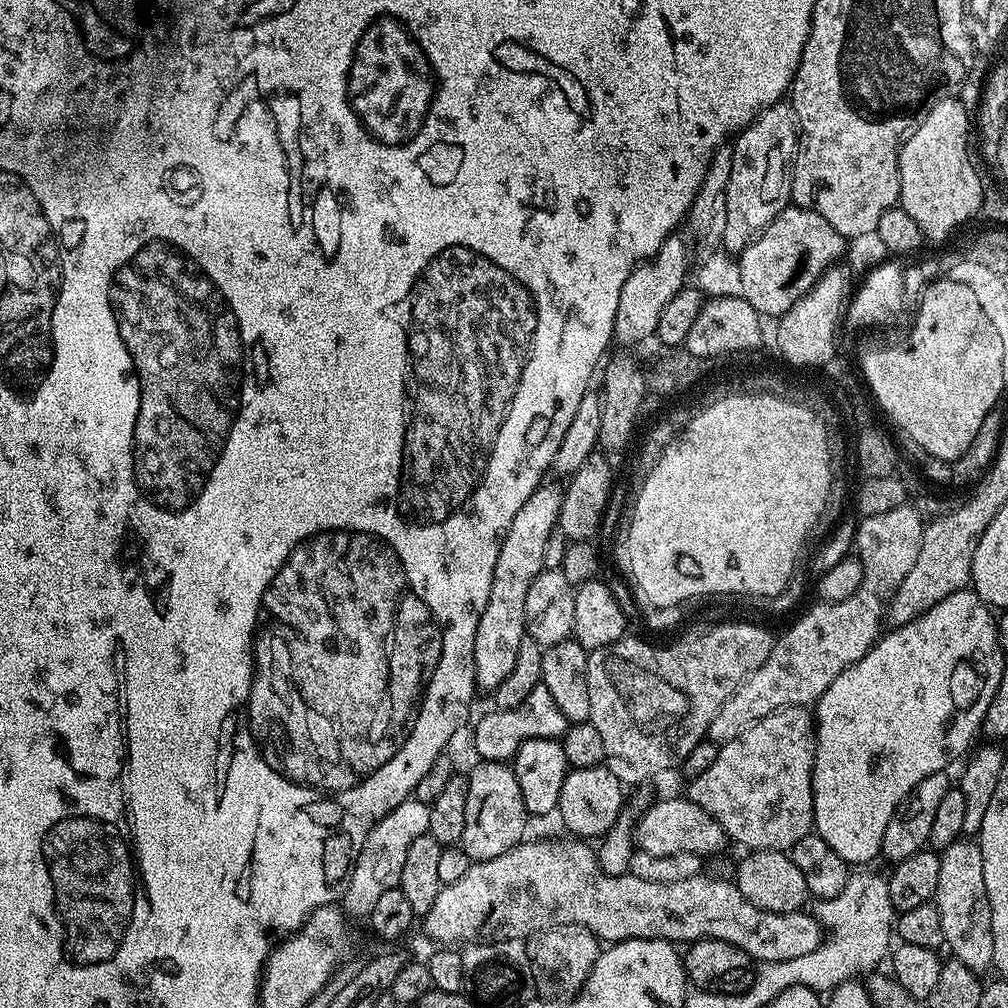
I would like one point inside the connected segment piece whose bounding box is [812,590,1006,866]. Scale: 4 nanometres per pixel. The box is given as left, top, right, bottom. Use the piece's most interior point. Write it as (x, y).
(914, 702)

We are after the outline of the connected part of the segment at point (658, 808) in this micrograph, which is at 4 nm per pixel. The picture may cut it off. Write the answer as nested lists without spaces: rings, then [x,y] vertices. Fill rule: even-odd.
[[[683,795],[676,796],[673,800],[660,800],[652,804],[644,812],[644,817],[639,817],[634,828],[634,840],[639,851],[651,856],[662,854],[678,854],[689,852],[701,858],[707,858],[711,852],[719,850],[726,844],[724,827],[719,824],[702,806],[698,806],[693,800]],[[681,796],[681,797],[680,797]]]

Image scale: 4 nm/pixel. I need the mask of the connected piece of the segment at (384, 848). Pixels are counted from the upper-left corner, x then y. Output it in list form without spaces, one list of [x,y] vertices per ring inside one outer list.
[[[415,798],[403,800],[401,804],[394,806],[394,810],[390,810],[390,814],[376,821],[346,877],[346,887],[342,893],[342,908],[349,917],[366,918],[370,910],[374,910],[379,896],[385,890],[400,887],[406,853],[410,850],[414,838],[428,835],[429,826],[430,807]]]

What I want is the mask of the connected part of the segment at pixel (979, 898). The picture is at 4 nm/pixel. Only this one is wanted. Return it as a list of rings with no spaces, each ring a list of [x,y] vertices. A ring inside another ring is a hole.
[[[959,838],[945,852],[939,853],[940,869],[934,902],[942,914],[942,934],[947,951],[962,966],[970,966],[977,974],[993,967],[994,934],[992,911],[986,894],[986,878],[982,874],[982,850],[972,838]]]

